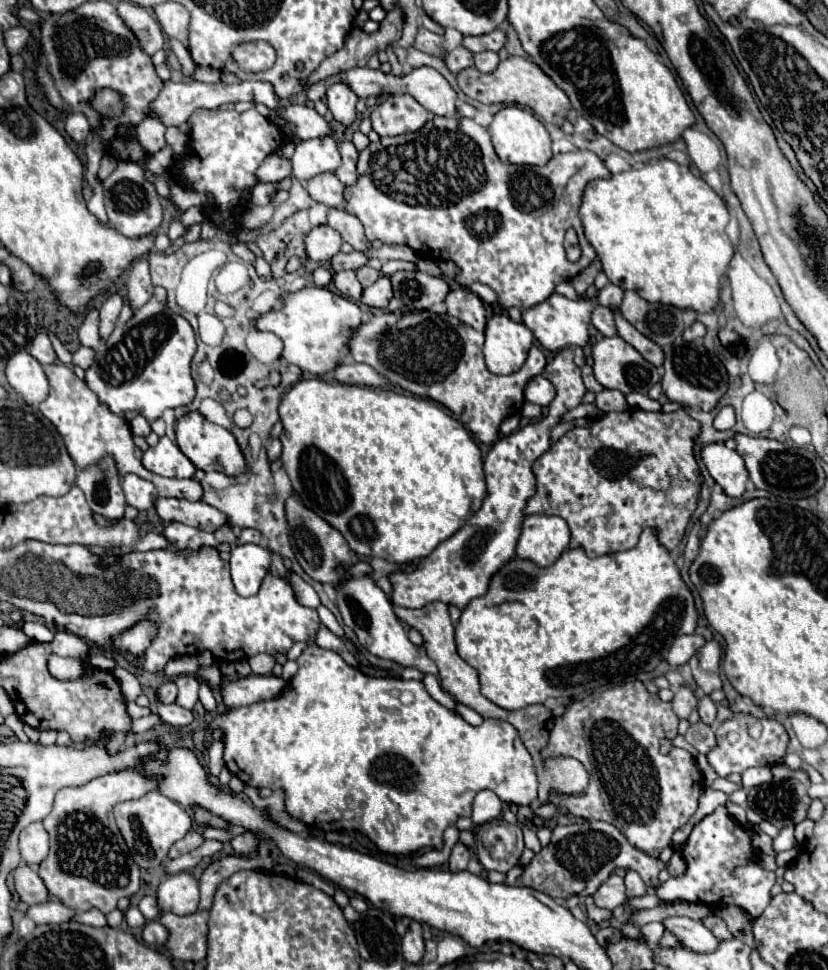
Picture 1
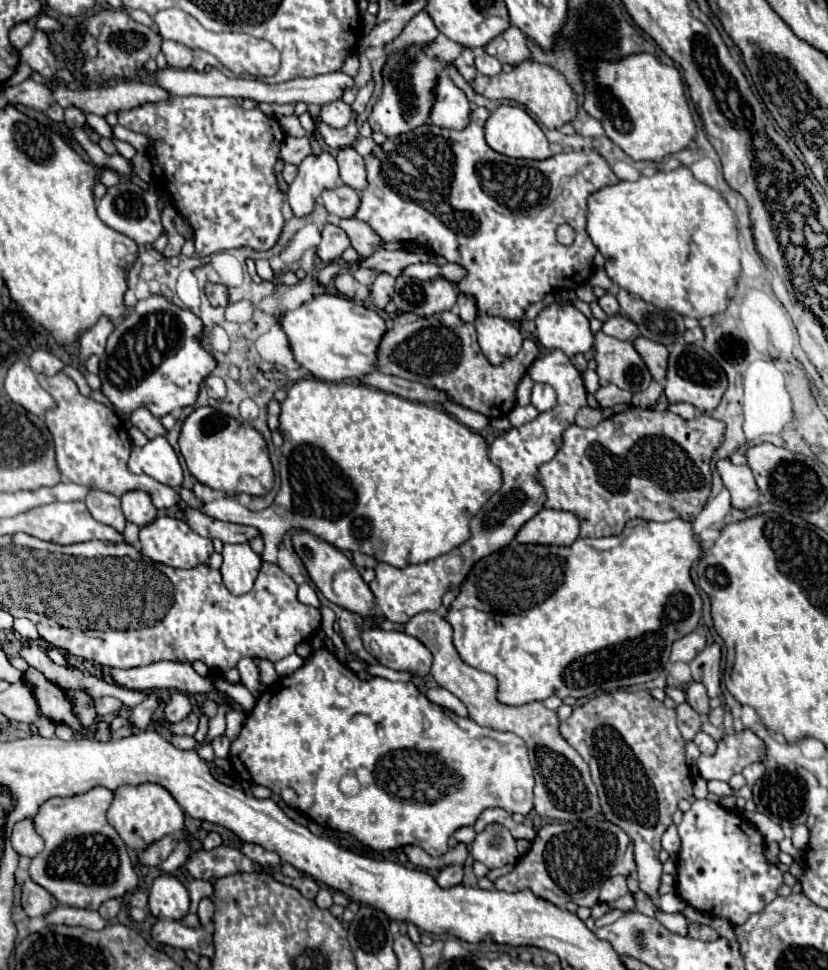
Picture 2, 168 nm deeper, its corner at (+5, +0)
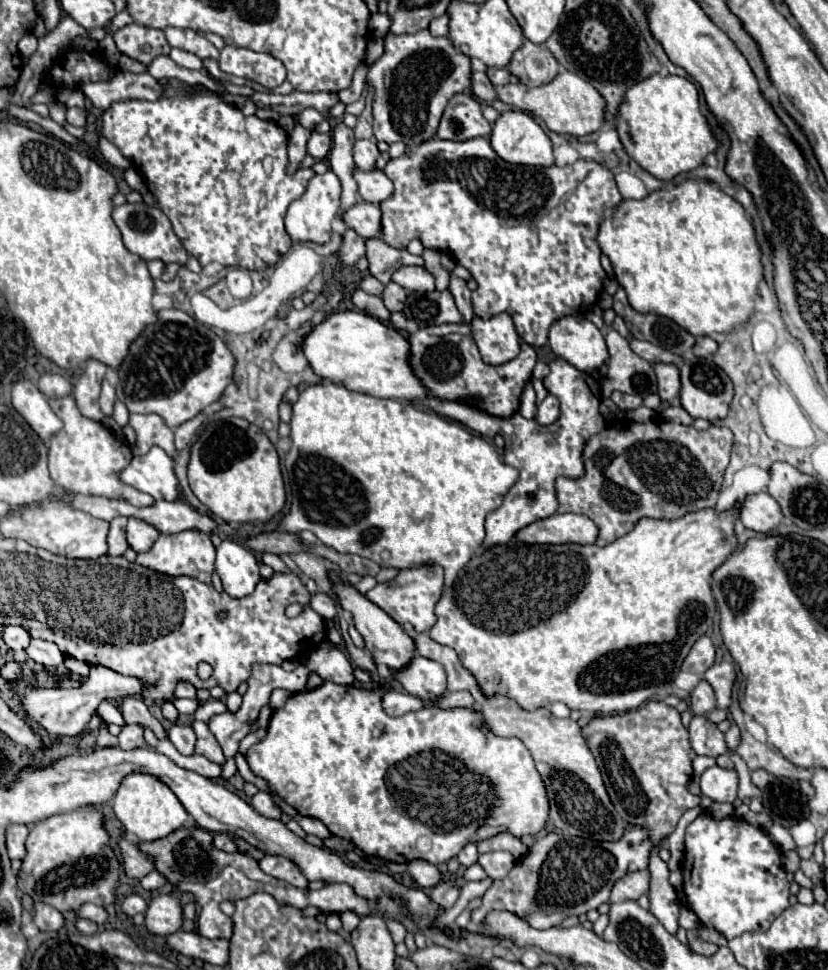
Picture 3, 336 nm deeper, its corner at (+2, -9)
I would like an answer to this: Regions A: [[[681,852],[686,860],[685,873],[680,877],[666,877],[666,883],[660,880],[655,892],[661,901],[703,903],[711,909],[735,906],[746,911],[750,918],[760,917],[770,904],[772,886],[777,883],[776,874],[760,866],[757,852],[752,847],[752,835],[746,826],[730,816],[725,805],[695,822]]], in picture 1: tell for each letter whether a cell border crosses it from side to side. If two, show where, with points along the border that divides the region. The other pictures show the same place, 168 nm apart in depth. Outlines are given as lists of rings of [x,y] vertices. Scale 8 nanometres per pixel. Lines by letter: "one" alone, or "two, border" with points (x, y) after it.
A: one

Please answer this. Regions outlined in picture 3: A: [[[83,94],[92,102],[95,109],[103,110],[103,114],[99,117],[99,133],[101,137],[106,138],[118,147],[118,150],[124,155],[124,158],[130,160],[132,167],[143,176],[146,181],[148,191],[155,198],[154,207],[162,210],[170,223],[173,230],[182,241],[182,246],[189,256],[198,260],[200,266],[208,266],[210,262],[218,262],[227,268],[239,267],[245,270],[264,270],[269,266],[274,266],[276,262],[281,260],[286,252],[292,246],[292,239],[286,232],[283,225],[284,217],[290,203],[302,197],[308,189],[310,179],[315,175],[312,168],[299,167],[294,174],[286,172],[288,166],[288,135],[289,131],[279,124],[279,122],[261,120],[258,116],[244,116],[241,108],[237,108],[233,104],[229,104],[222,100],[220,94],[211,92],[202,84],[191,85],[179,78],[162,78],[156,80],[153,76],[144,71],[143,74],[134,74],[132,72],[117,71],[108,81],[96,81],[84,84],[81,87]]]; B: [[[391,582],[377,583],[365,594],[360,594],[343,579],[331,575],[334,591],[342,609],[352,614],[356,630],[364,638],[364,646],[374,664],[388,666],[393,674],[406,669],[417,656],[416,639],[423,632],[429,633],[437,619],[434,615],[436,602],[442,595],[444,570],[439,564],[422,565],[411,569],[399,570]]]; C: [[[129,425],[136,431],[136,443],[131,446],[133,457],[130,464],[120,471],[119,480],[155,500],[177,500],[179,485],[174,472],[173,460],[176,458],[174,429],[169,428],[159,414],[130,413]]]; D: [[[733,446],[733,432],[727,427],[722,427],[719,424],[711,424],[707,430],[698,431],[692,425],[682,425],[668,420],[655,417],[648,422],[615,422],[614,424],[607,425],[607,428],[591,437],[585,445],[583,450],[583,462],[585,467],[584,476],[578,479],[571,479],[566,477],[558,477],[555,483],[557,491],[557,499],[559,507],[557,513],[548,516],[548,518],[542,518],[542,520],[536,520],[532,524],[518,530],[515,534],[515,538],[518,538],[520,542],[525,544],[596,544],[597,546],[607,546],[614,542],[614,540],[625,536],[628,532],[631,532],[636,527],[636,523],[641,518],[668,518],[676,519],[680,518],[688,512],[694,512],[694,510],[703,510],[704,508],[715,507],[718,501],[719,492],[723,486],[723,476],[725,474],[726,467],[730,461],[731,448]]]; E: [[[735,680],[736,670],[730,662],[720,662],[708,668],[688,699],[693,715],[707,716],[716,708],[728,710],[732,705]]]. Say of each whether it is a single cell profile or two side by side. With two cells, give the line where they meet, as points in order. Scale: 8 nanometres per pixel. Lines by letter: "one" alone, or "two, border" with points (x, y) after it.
A: two, border (158, 80), (162, 88), (161, 93), (156, 99), (122, 99), (114, 101), (103, 111)
B: two, border (365, 597), (383, 609), (413, 639)
C: two, border (133, 456), (141, 455), (153, 445), (157, 445), (172, 460)
D: two, border (557, 513), (575, 512), (587, 515), (598, 528), (595, 543)
E: two, border (702, 678), (708, 682), (713, 690), (717, 707)

